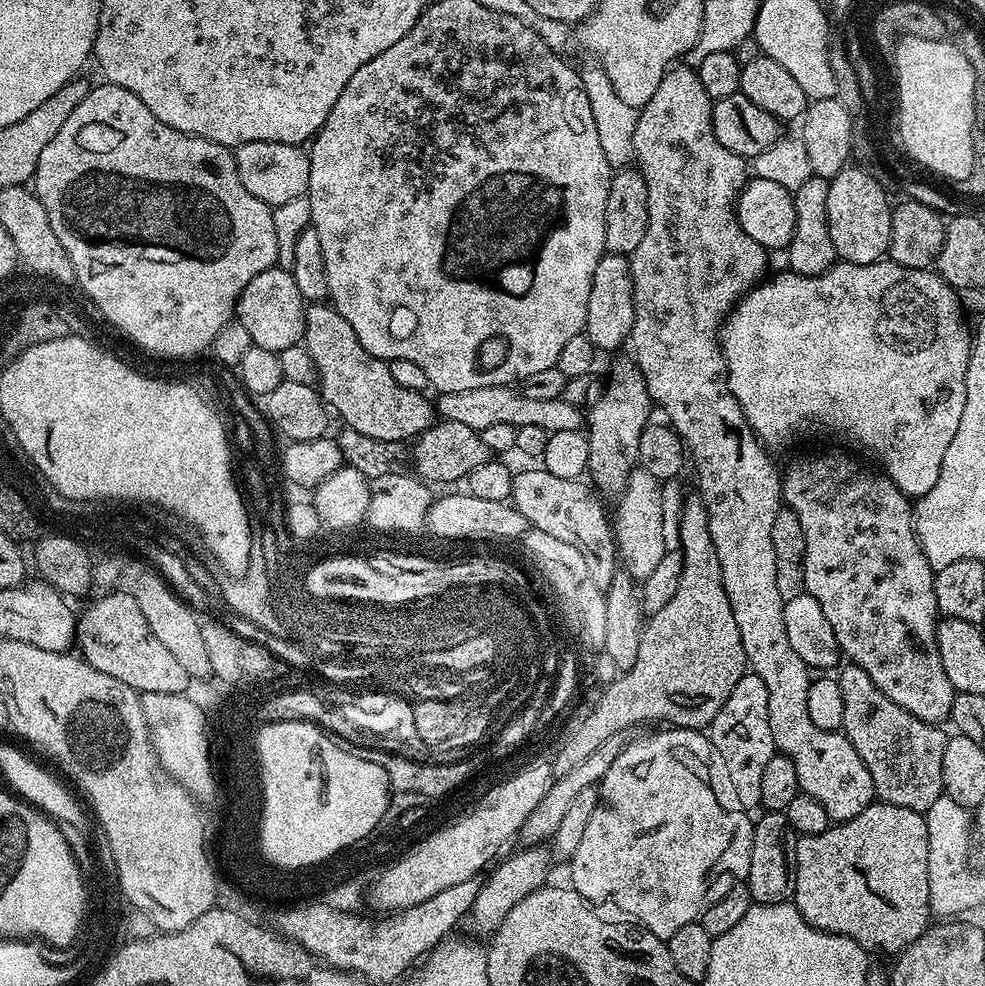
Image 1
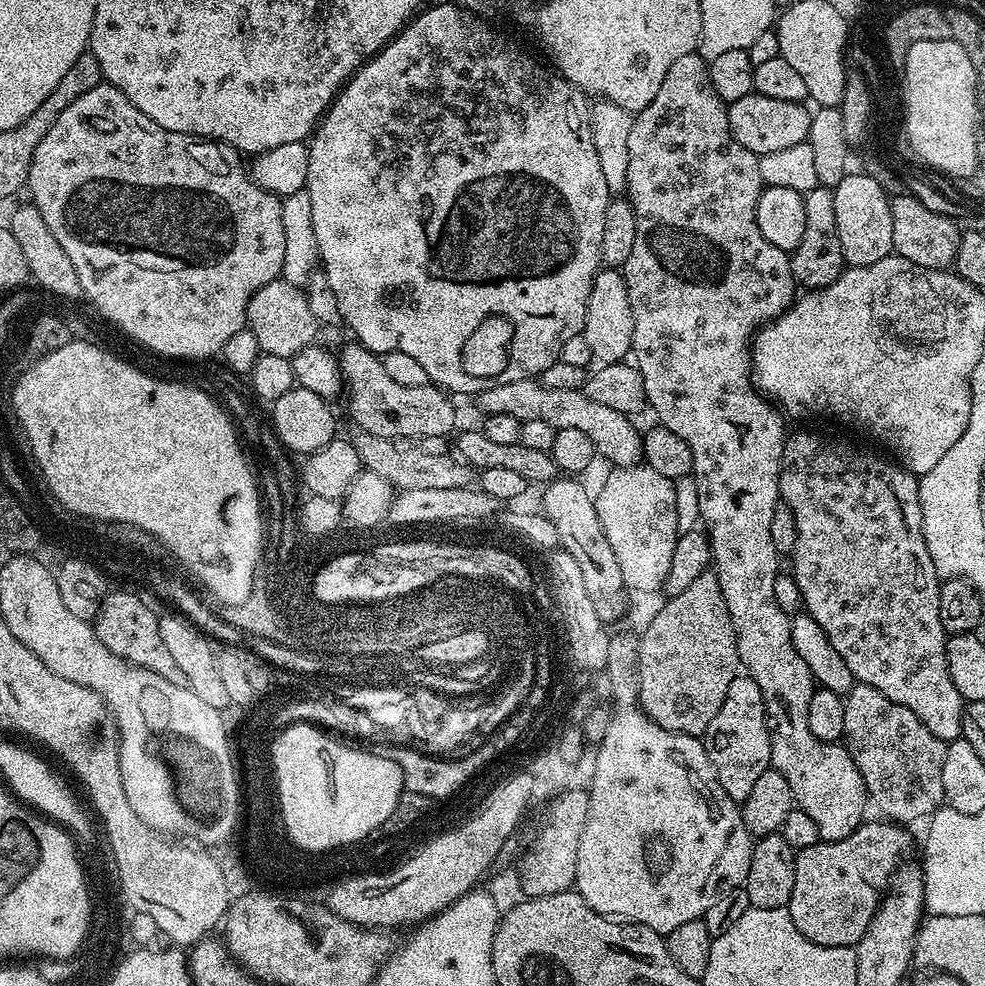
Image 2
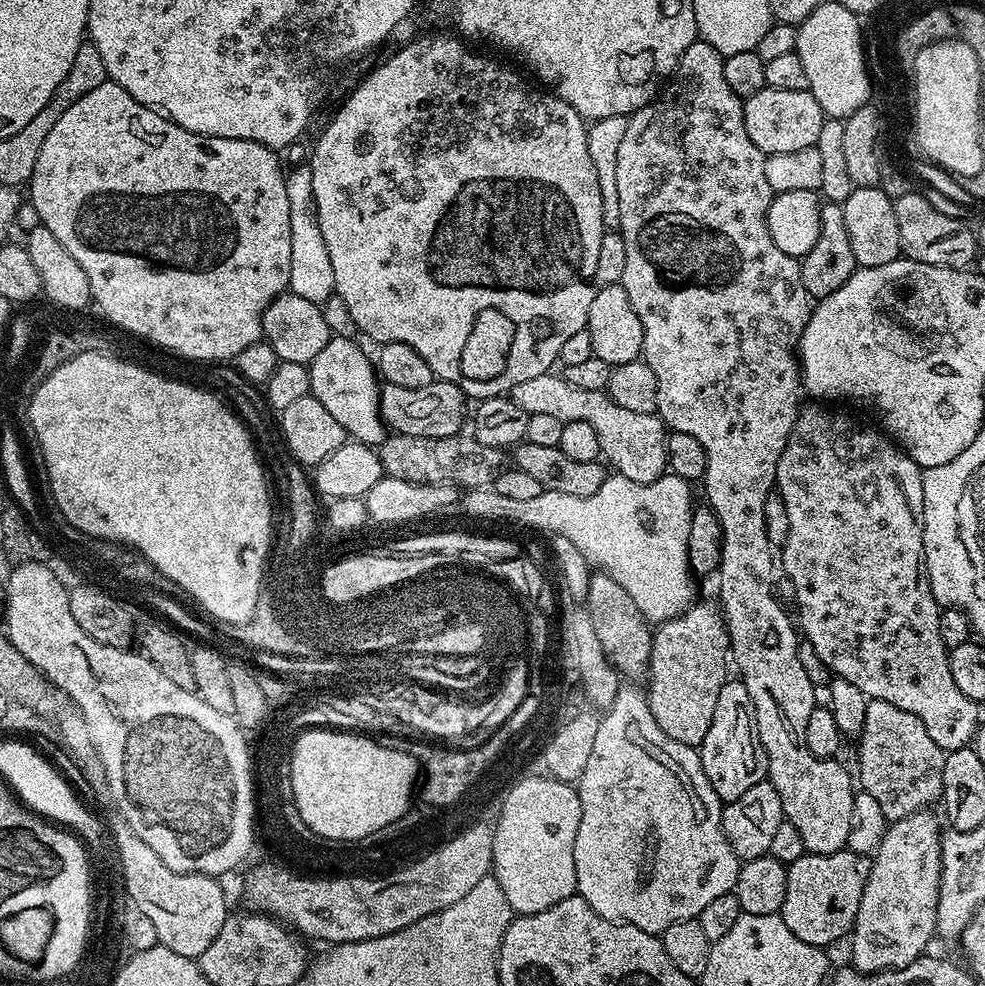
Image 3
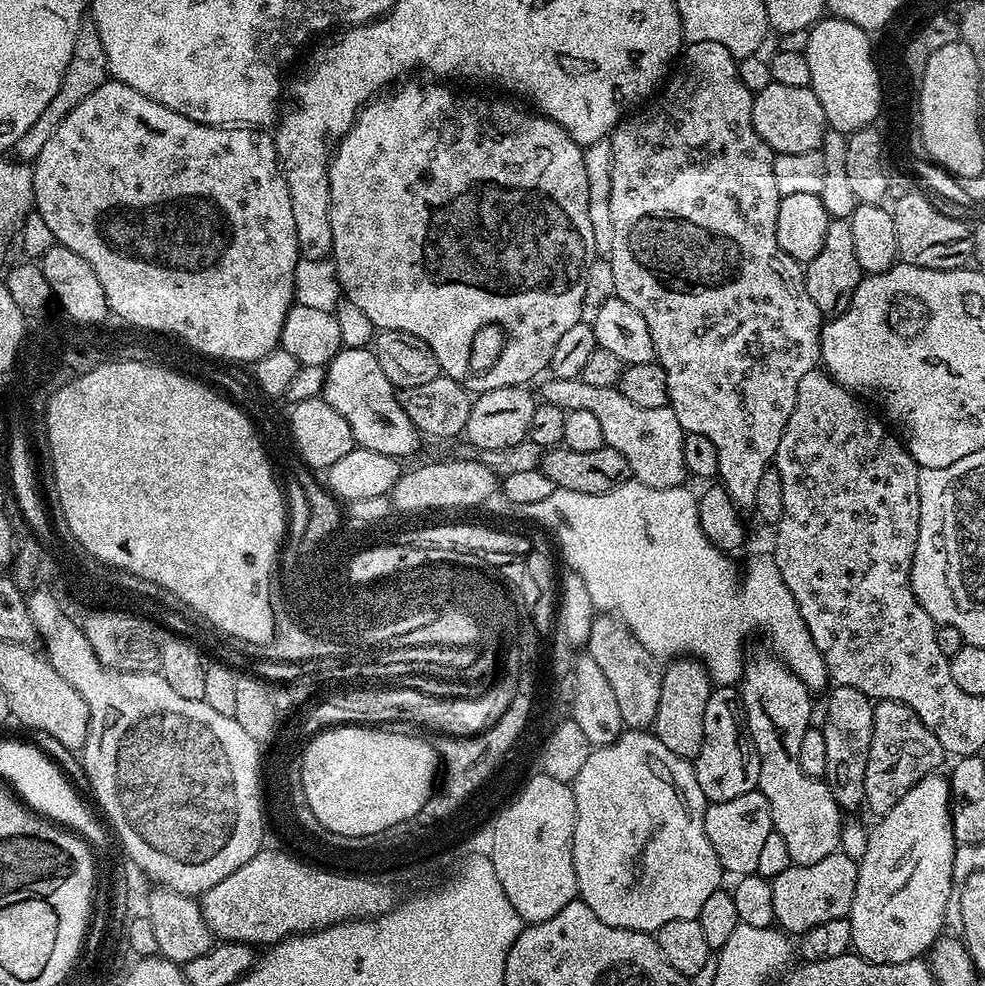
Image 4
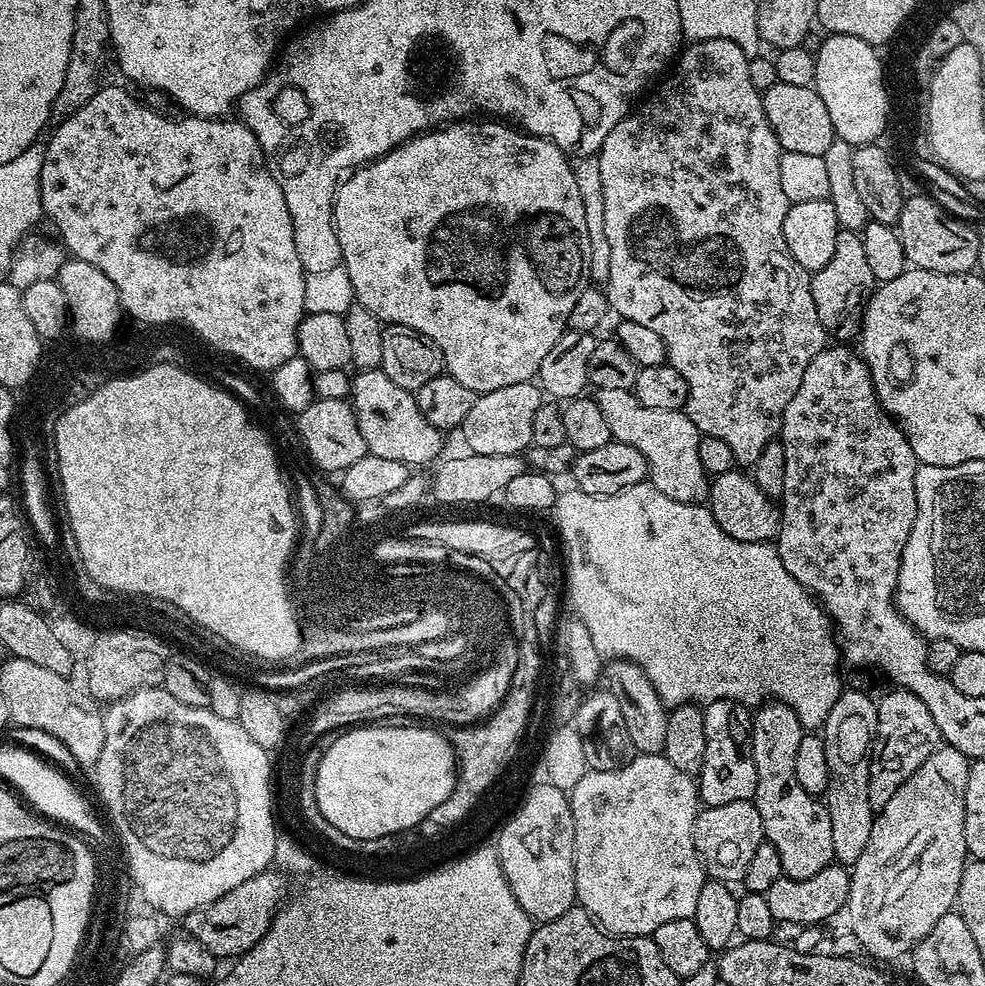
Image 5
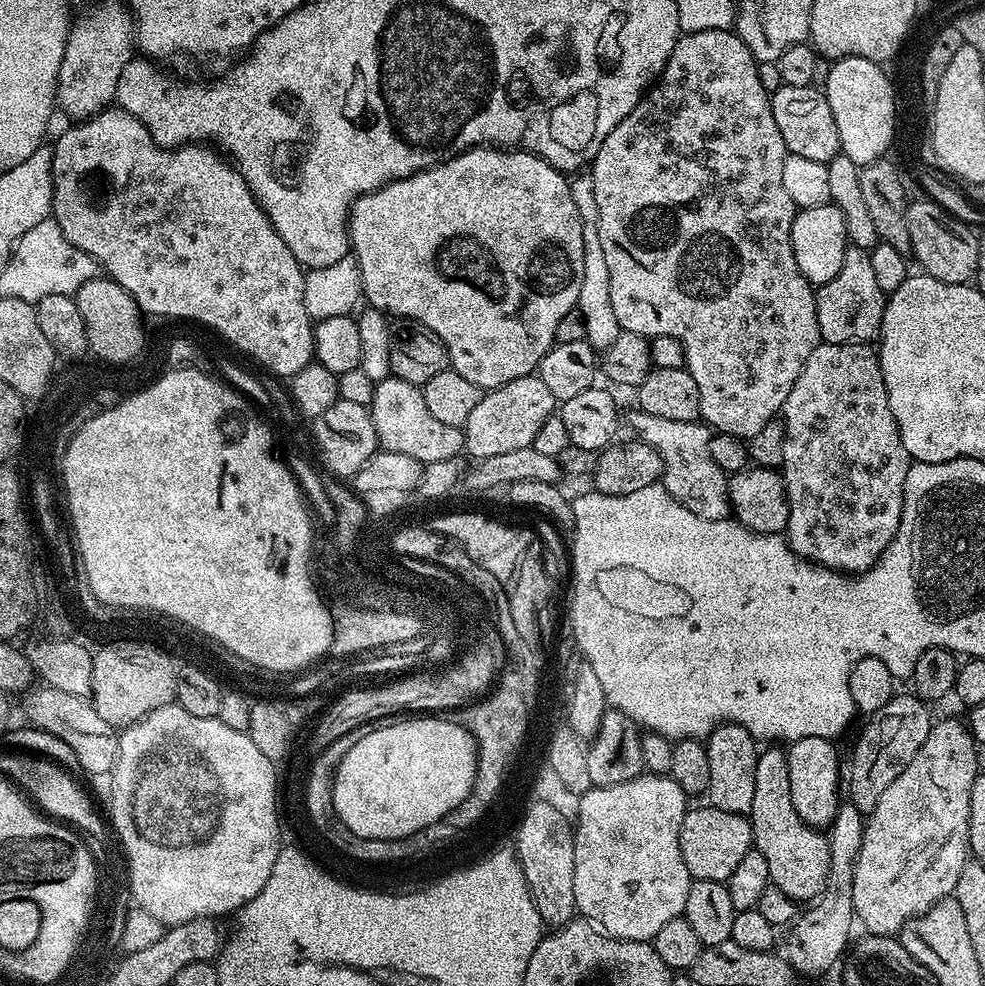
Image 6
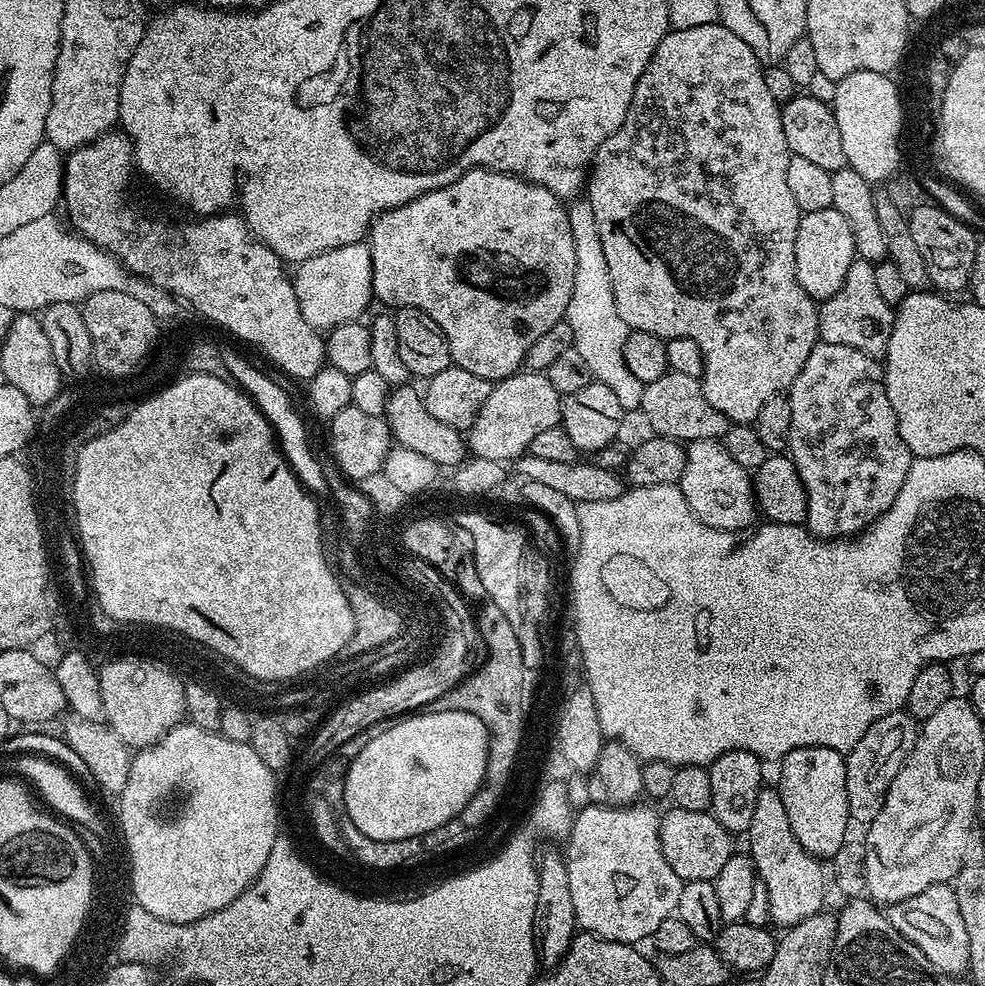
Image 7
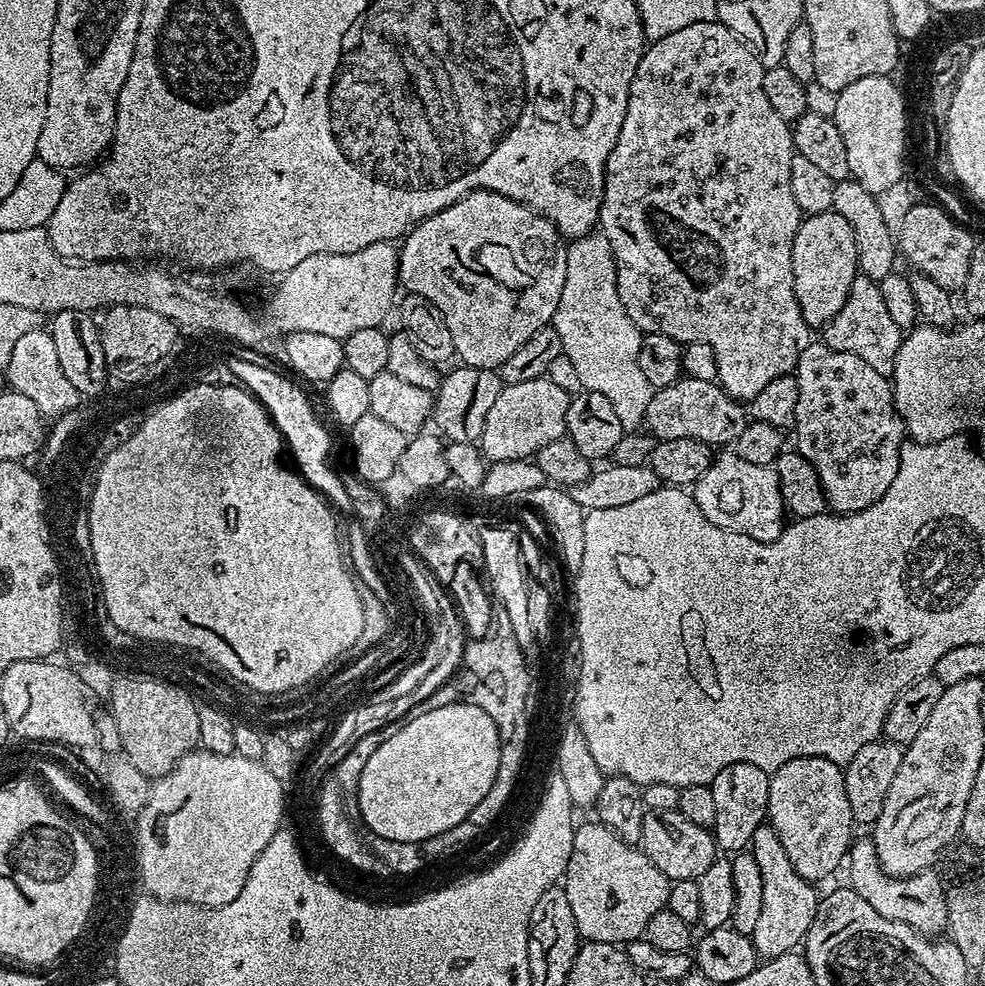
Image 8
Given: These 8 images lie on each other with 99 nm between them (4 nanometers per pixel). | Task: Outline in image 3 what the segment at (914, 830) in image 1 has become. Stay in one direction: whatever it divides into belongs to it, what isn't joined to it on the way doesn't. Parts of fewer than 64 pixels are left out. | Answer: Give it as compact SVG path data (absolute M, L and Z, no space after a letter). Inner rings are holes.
M853 850L834 854L807 853L787 865L786 902L782 902L779 916L790 926L794 938L813 944L815 948L827 949L828 944L851 933L858 902L862 902L862 890L866 890L866 878L870 874L870 860Z

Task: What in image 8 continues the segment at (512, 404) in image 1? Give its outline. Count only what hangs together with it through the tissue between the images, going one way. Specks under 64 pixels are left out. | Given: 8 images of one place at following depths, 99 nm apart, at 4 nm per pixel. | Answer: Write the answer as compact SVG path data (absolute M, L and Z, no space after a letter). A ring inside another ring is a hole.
M724 450L713 459L710 470L698 478L691 489L694 507L714 526L734 534L746 534L758 542L774 542L784 533L786 509L775 467L758 462L746 462L735 450Z

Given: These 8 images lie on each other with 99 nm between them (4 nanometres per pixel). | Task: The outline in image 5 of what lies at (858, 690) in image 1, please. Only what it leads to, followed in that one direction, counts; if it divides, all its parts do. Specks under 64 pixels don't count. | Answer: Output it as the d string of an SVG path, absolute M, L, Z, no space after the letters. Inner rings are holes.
M891 690L884 697L879 697L878 726L876 739L872 746L872 761L870 762L870 806L878 810L894 798L894 790L930 758L930 754L941 747L942 741L938 726L934 726L934 718L930 710L926 710L926 702L918 698L918 694L903 690Z

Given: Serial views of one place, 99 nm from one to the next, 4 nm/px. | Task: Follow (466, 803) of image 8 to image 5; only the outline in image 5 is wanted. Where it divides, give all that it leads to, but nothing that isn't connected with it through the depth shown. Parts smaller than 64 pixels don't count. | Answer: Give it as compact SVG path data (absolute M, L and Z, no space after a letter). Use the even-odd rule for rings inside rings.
M409 722L404 726L390 726L388 723L381 723L379 726L352 726L347 730L341 731L336 741L325 747L321 760L317 764L316 772L316 802L318 810L325 816L326 822L331 826L336 826L341 832L349 833L350 836L380 836L380 832L389 831L398 827L402 822L410 822L413 819L420 820L423 812L428 812L428 807L438 802L438 798L446 795L446 789L452 788L452 766L457 762L455 751L452 743L448 741L443 731L435 732L435 727L420 726L424 728L415 728L415 723Z

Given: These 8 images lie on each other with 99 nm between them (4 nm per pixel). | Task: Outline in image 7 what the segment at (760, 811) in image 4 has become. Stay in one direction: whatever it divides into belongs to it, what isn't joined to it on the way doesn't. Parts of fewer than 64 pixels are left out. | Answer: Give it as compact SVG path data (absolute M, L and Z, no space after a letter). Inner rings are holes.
M675 806L669 807L669 812L666 811L660 817L660 845L662 846L662 854L666 854L666 862L670 862L670 870L674 870L674 874L678 874L680 880L715 880L718 870L722 870L722 866L726 866L726 861L734 855L734 848L732 848L732 840L734 840L733 833L726 831L724 827L716 821L715 816L711 811L695 812L694 810L682 810Z

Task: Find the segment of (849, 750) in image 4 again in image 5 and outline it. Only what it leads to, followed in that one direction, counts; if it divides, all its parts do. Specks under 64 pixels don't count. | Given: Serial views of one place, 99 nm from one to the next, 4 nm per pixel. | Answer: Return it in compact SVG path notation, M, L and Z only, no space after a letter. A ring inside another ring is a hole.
M841 691L840 697L830 706L830 714L822 725L822 739L826 746L828 791L826 803L830 814L830 830L836 860L845 866L858 862L870 830L874 830L876 812L870 806L870 762L872 746L878 726L877 701L864 692Z

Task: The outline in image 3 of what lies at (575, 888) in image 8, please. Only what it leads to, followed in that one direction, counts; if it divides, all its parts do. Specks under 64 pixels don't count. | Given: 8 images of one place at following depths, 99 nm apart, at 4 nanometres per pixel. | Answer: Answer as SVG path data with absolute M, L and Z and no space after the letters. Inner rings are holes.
M621 683L620 689L614 694L614 702L601 715L590 758L587 759L586 768L578 781L582 818L578 822L578 838L574 838L576 890L602 918L622 924L633 924L638 926L638 930L662 934L667 928L674 926L674 922L697 919L702 914L702 910L706 910L706 905L714 902L714 898L722 898L722 894L733 891L738 882L742 861L734 854L722 830L722 802L718 794L714 794L714 786L710 786L710 778L706 778L706 770L702 770L699 751L693 745L683 744L670 738L670 734L666 734L662 726L654 722L654 714L648 709L648 701L641 689L639 692L632 684L635 683Z

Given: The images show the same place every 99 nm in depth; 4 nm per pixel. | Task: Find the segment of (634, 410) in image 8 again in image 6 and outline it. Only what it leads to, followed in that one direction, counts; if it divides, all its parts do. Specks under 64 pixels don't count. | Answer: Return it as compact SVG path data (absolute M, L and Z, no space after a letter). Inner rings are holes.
M576 174L570 180L570 194L574 198L574 206L578 206L578 214L582 218L582 246L584 261L582 262L582 290L576 308L582 314L586 326L586 339L593 348L603 350L618 338L622 326L618 318L614 318L614 305L610 303L610 270L606 266L606 254L602 250L602 238L598 238L598 202L594 198L594 182L591 175Z

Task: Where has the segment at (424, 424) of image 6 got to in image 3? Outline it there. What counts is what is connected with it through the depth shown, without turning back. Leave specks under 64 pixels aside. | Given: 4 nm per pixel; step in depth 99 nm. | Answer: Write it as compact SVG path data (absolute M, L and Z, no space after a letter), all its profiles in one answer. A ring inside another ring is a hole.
M333 336L326 342L326 346L322 346L322 350L315 355L312 363L308 365L310 394L316 400L320 400L322 406L326 406L326 410L330 410L330 414L344 427L345 433L353 441L379 446L386 435L386 425L384 419L380 416L380 389L382 384L378 379L373 357L371 355L367 356L354 341L355 339L347 336Z

